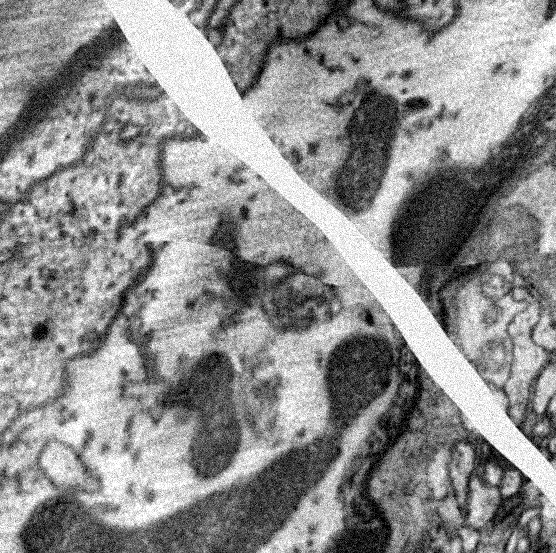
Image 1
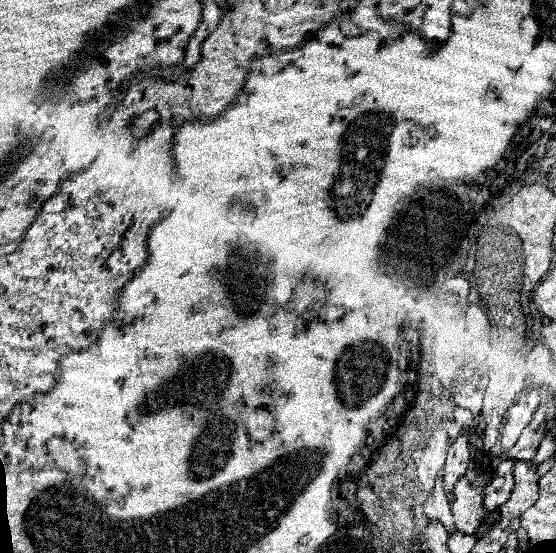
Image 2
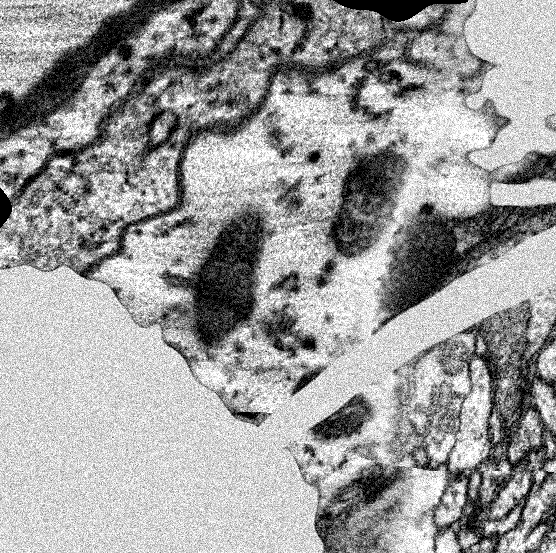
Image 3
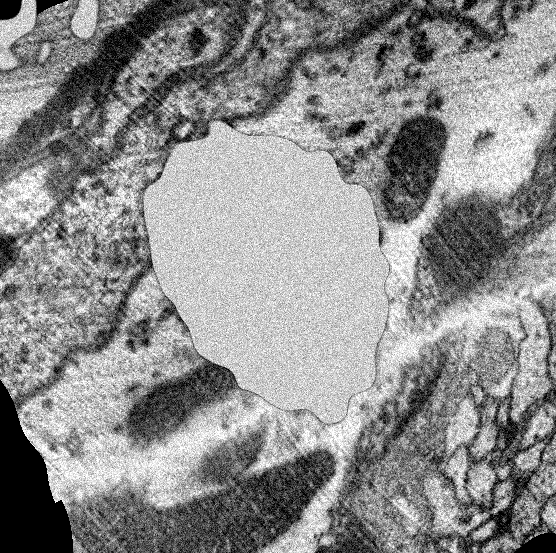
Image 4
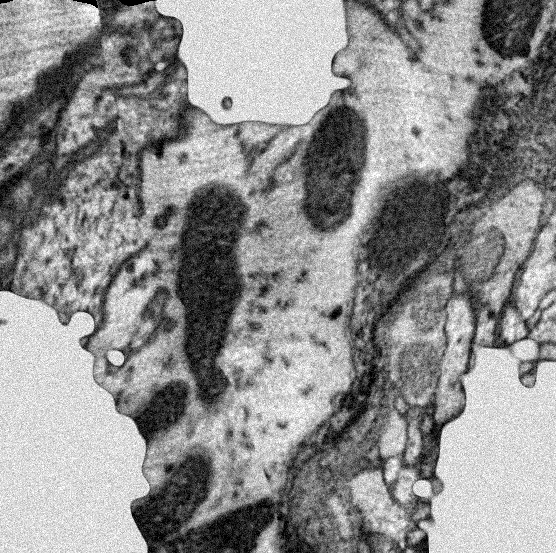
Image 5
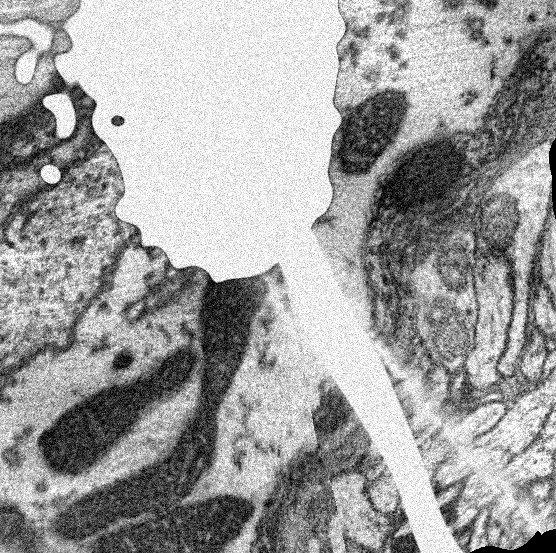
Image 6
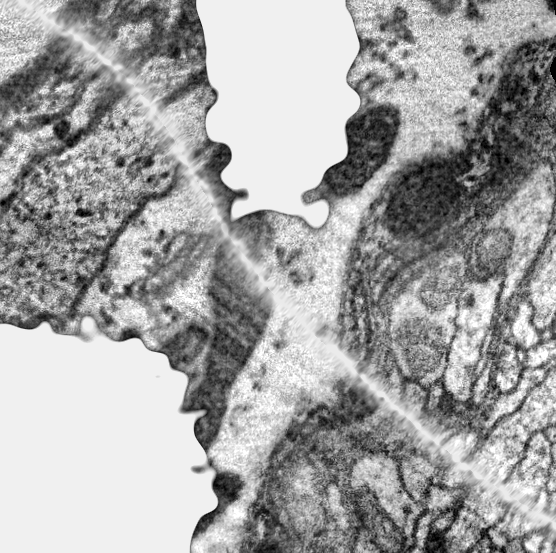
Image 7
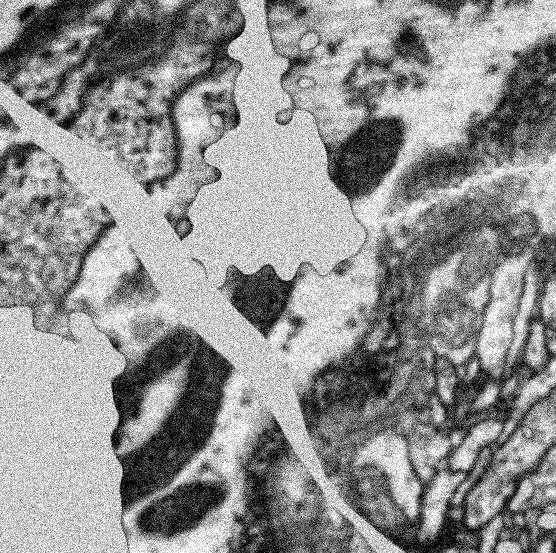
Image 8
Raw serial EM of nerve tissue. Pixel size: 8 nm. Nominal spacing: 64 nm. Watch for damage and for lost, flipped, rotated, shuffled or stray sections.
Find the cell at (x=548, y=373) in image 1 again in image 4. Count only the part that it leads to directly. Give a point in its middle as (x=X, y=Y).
(x=544, y=420)

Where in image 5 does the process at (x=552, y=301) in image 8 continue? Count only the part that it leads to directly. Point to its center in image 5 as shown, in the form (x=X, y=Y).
(x=514, y=332)

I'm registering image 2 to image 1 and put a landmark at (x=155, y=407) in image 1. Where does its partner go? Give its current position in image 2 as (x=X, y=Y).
(x=154, y=403)

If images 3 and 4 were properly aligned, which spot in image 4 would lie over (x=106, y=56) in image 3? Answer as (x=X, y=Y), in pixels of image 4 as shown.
(x=119, y=75)

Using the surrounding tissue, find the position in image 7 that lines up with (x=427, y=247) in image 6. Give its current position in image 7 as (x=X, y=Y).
(x=413, y=282)

